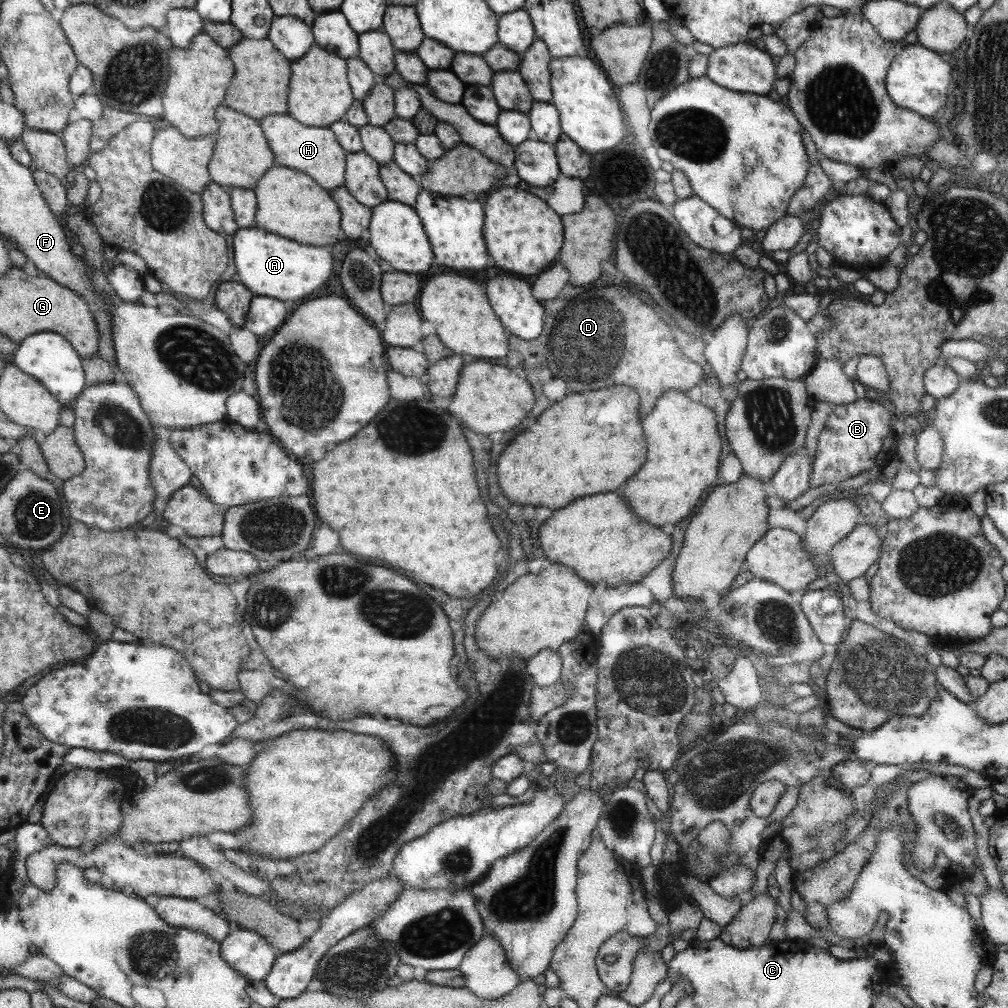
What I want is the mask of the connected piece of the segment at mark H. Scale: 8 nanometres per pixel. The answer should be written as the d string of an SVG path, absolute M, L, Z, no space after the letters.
M269 114L259 123L272 149L274 165L304 172L321 184L326 191L343 186L347 152L339 146L331 129L305 126L291 116L283 114Z

